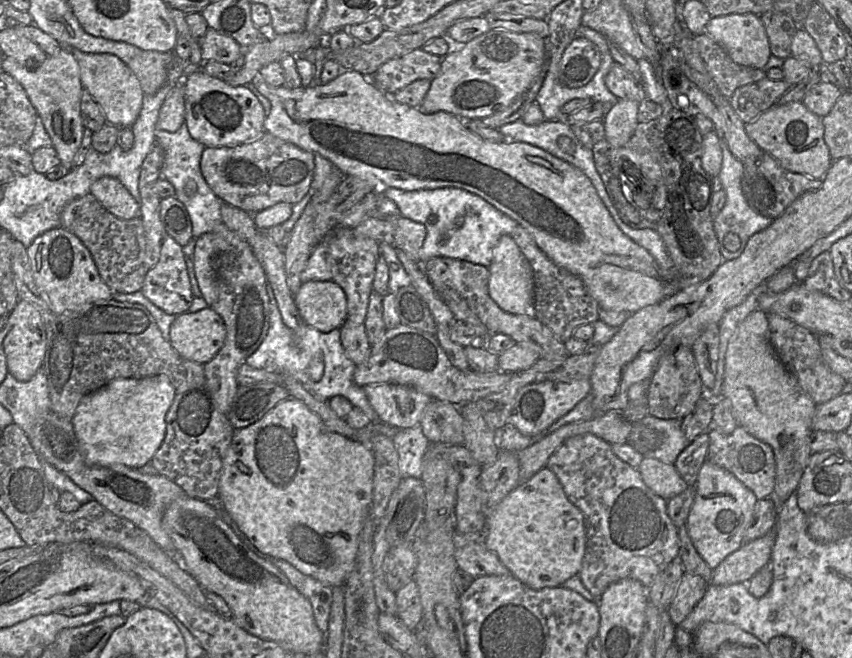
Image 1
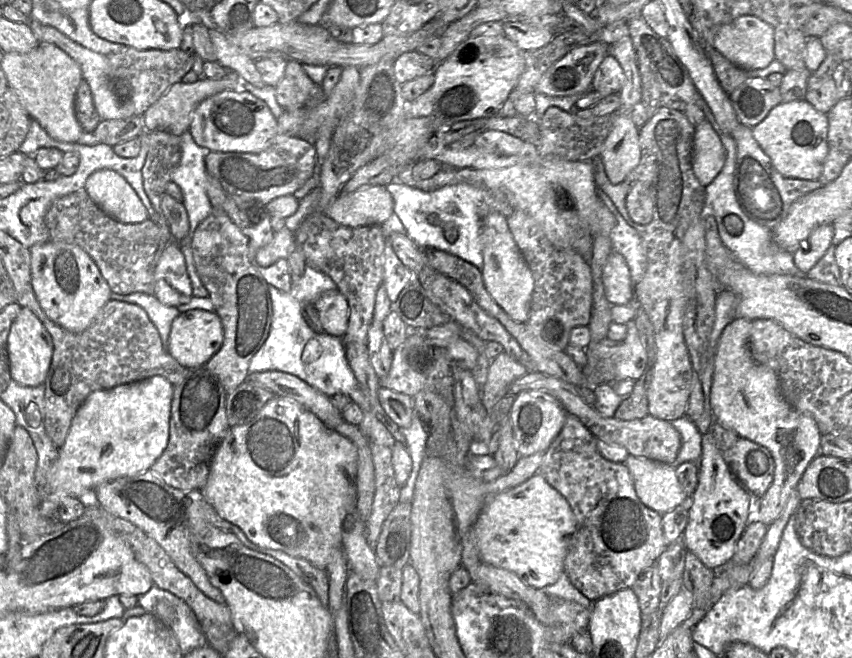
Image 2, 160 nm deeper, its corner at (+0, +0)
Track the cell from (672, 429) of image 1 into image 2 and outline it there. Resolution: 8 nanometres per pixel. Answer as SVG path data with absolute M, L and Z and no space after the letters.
M687 416L670 421L681 437L681 446L675 461L674 468L690 461L698 464L702 453L702 435L696 425Z

